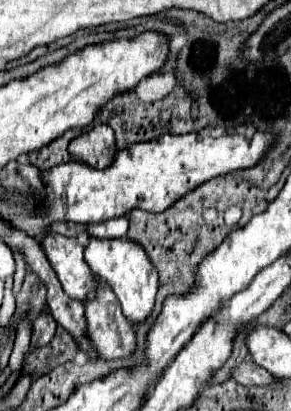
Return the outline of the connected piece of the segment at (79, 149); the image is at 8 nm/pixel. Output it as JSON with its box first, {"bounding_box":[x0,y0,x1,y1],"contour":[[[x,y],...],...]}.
{"bounding_box":[68,125,116,169],"contour":[[[96,125],[90,131],[74,137],[68,145],[72,157],[88,163],[90,167],[104,169],[114,161],[116,143],[110,125]]]}

